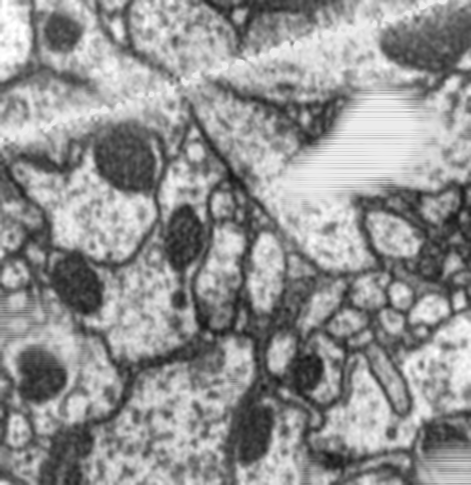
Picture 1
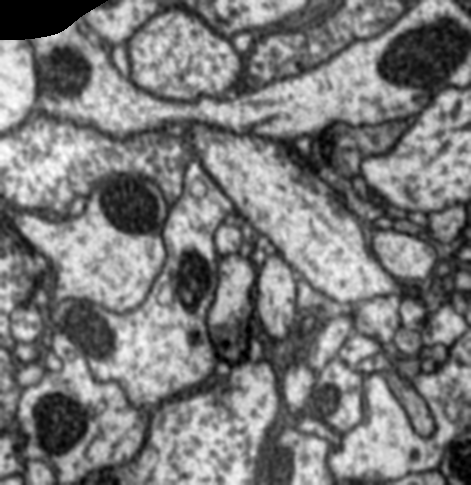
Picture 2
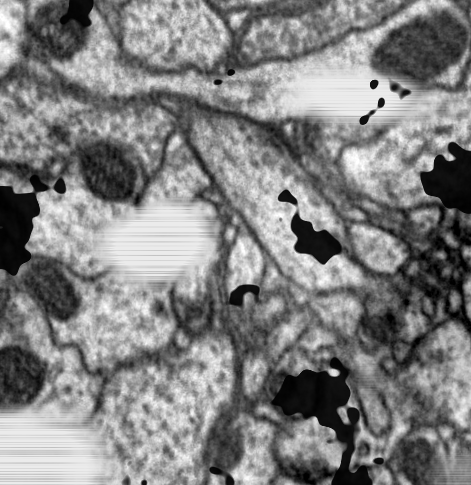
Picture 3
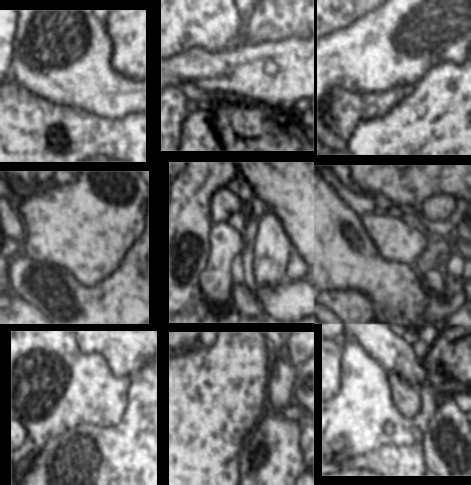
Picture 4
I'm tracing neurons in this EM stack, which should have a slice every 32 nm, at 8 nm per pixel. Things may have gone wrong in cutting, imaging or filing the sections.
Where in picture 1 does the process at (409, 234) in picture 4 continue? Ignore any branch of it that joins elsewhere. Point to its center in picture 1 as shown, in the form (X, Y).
(390, 235)

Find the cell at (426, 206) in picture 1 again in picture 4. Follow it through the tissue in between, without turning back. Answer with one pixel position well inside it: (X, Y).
(438, 208)

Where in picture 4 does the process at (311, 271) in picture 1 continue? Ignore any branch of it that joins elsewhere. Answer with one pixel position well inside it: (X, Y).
(297, 268)

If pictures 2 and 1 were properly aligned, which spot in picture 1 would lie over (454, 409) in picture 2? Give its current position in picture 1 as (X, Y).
(434, 392)

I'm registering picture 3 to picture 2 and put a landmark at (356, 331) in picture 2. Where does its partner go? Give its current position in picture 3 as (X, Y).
(319, 320)

